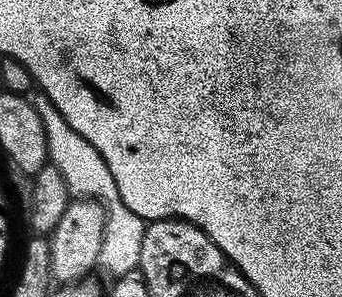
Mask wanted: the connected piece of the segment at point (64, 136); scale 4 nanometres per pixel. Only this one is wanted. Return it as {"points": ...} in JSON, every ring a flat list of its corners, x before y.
{"points":[[39,93,36,96,33,102,37,109,37,117,41,117,41,125,45,129,50,166,61,169,61,177,65,177,65,185,71,190,72,196,94,199,103,205,107,213,99,267,107,270,108,276,111,277,136,270,141,261,145,220,137,217,137,213,133,213,133,209,129,209,129,205,121,201,121,193,117,193,117,181,113,181,113,173,109,173,109,165,105,165,101,153,97,153,97,149,93,149,93,145,89,145,89,141,85,141,85,137,81,137,81,133,77,133,77,129,73,129,73,125,69,125,65,117,61,117,57,105,53,105,53,101,49,101,47,95]]}

